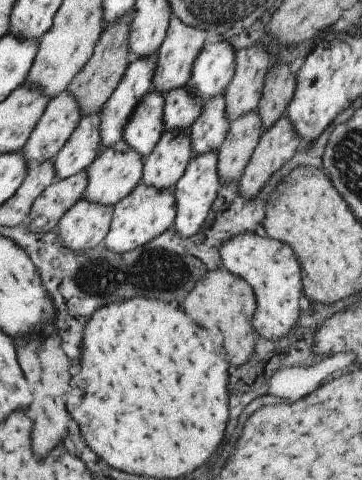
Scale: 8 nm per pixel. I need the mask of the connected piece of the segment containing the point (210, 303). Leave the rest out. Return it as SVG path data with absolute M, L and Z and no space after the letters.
M218 266L196 281L194 288L184 296L182 304L184 304L186 316L190 316L196 324L204 328L216 326L224 334L224 352L230 364L242 364L248 360L254 348L255 332L251 325L251 318L256 303L252 288L243 278Z

